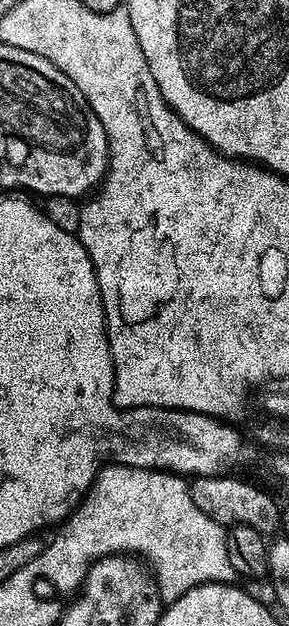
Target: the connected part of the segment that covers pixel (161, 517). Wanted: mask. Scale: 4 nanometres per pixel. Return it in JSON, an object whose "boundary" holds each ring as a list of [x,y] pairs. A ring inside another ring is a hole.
{"boundary":[[[119,463],[105,464],[84,500],[72,510],[58,532],[60,534],[44,546],[48,557],[52,557],[52,553],[60,553],[60,557],[64,557],[64,553],[76,553],[76,557],[92,557],[92,553],[101,553],[103,557],[132,554],[144,558],[147,553],[160,553],[160,569],[168,569],[168,603],[179,601],[195,585],[219,582],[230,573],[225,526],[192,502],[192,490],[183,476],[159,469],[138,470]]]}

